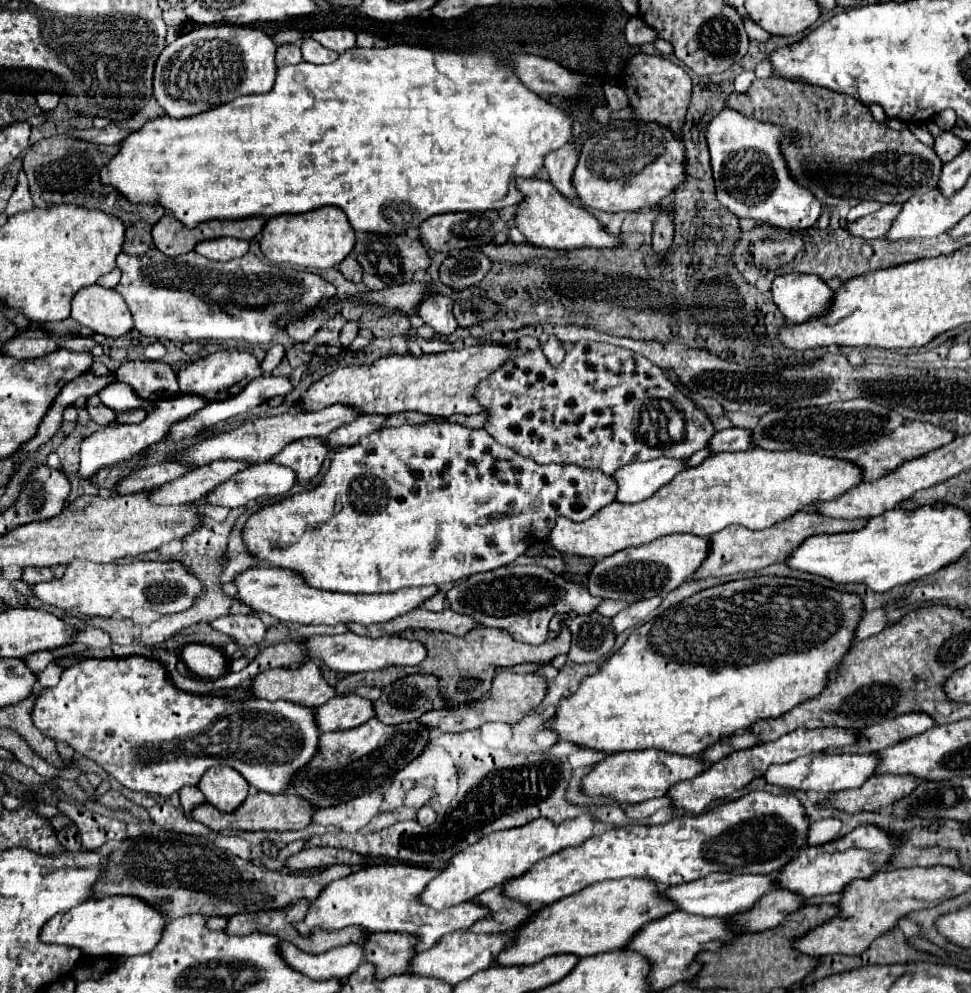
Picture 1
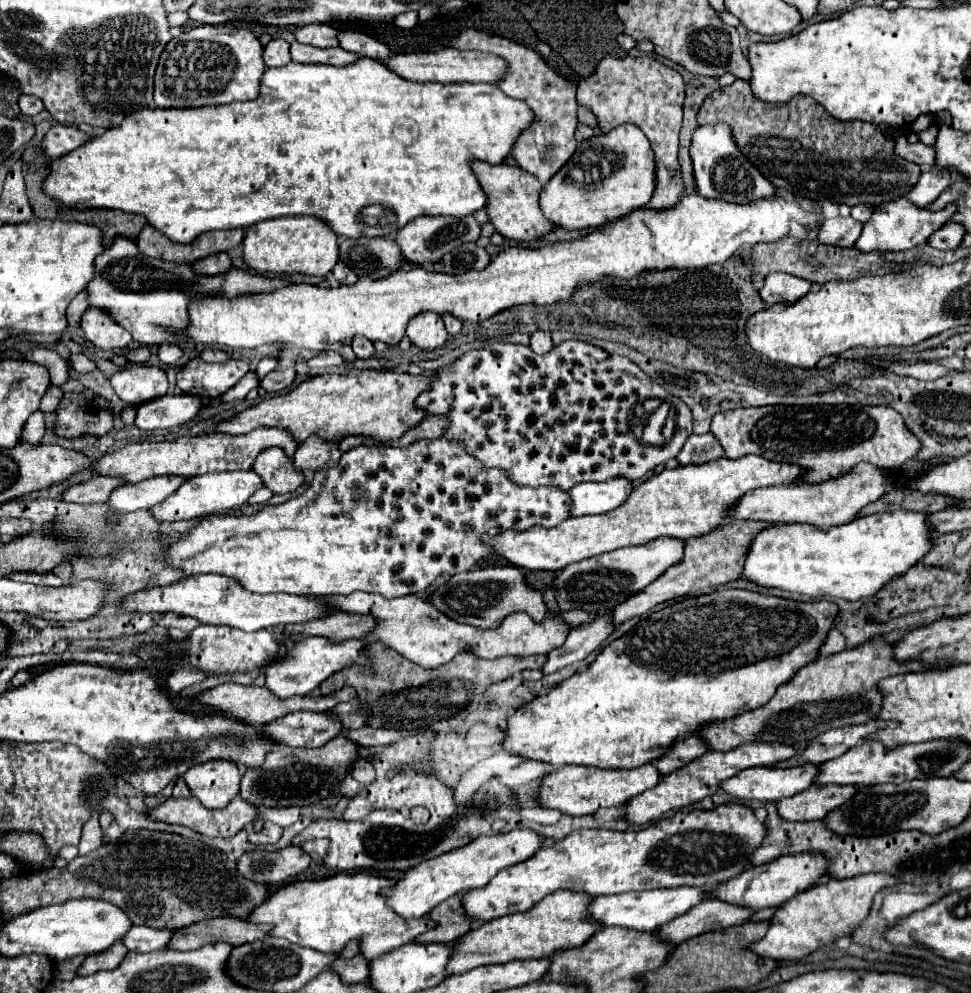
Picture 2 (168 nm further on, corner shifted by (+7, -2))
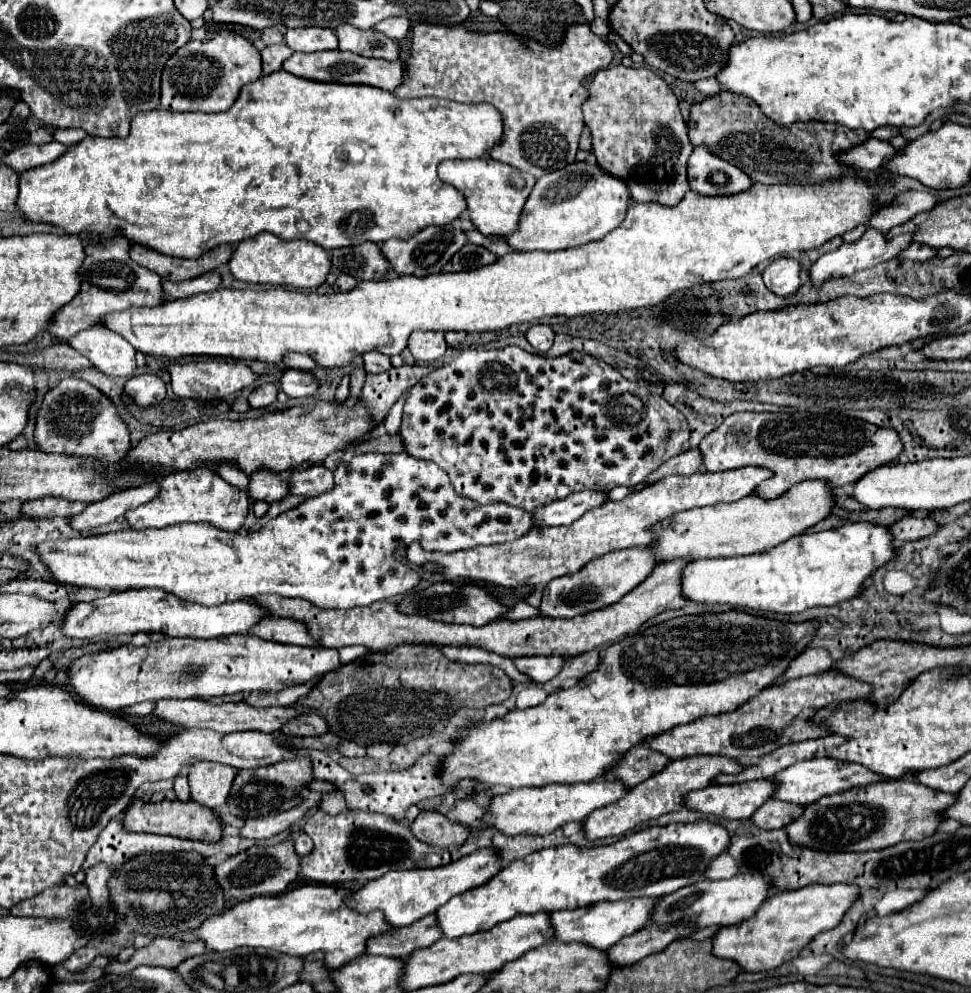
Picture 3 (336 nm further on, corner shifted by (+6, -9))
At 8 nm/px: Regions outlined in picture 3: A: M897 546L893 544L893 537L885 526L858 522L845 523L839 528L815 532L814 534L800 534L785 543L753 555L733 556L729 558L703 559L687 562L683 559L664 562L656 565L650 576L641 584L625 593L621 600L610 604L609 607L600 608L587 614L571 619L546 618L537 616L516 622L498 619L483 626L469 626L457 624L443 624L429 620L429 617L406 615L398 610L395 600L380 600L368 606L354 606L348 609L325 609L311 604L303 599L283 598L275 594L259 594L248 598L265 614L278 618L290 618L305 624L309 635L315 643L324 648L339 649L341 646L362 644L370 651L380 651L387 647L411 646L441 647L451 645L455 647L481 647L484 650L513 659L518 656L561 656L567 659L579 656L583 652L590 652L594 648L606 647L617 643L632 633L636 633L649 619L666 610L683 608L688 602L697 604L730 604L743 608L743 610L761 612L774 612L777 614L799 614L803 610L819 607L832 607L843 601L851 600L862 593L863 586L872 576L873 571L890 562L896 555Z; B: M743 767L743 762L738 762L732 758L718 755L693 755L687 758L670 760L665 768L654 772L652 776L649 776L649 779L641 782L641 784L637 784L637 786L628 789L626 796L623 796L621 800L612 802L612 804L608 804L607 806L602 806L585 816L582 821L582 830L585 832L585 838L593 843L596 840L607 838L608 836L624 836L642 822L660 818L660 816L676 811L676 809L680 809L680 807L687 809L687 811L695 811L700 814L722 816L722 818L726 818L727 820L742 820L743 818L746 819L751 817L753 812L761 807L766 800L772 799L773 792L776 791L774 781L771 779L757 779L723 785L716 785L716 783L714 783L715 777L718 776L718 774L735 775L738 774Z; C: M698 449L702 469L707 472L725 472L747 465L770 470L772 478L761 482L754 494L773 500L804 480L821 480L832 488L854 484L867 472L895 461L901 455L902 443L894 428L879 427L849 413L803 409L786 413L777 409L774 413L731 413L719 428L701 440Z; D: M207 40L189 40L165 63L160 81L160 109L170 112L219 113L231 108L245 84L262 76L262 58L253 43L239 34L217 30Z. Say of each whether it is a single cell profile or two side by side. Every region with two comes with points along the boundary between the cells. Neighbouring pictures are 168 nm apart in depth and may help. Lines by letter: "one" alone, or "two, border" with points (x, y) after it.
A: two, border (687, 562), (681, 569), (680, 592), (688, 601)
B: two, border (713, 783), (711, 782), (704, 787), (692, 790), (682, 800), (682, 806)
C: one
D: one

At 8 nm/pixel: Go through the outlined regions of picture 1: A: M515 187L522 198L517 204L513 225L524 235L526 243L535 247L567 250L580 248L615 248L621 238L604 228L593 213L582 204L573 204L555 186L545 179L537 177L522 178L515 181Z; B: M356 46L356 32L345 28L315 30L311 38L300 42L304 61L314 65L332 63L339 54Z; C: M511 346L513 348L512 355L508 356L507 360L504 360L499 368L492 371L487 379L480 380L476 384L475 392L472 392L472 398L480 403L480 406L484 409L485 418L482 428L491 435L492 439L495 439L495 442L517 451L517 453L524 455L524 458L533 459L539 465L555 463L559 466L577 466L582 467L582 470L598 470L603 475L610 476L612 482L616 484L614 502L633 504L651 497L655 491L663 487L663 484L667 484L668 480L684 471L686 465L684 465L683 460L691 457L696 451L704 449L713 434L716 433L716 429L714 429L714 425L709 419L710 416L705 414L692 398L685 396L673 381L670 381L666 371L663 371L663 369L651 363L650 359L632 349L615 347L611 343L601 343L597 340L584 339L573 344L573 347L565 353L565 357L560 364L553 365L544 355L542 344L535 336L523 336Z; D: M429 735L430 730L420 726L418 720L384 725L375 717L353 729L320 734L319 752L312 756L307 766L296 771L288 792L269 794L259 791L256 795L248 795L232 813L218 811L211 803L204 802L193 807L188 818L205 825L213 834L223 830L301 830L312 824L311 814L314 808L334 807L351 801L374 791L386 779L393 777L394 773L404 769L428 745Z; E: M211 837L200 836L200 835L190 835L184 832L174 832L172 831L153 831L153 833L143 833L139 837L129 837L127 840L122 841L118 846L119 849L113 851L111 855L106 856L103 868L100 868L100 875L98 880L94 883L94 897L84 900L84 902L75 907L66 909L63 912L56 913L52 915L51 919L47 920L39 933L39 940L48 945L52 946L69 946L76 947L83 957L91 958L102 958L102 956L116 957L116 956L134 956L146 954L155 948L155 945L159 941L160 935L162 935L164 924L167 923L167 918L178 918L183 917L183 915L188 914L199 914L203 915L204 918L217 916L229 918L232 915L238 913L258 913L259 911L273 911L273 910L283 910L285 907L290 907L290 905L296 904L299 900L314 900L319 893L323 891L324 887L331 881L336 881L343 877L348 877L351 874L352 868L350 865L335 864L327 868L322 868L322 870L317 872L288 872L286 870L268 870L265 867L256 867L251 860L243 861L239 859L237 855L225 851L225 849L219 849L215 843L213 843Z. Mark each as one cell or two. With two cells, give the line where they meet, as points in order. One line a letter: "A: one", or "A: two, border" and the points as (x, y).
A: one
B: two, border (311, 38), (325, 46), (339, 53)
C: two, border (682, 460), (672, 457), (657, 457), (645, 461), (634, 461), (617, 467), (609, 475)
D: two, border (289, 791), (304, 798), (314, 807)
E: two, border (95, 895), (129, 895), (154, 907), (166, 918)

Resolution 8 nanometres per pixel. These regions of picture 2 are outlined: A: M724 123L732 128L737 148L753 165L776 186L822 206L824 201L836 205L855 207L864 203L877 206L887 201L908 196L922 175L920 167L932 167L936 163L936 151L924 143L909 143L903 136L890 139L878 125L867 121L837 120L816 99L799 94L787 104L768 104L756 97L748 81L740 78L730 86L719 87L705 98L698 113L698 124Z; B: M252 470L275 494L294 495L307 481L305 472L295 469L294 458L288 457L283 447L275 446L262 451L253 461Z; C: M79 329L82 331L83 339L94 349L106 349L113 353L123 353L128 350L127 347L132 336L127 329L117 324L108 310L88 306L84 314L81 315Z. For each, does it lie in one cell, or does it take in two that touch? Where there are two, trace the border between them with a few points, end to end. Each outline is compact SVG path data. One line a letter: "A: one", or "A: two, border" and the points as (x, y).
A: two, border (895, 139), (894, 150), (919, 167)
B: one
C: one

